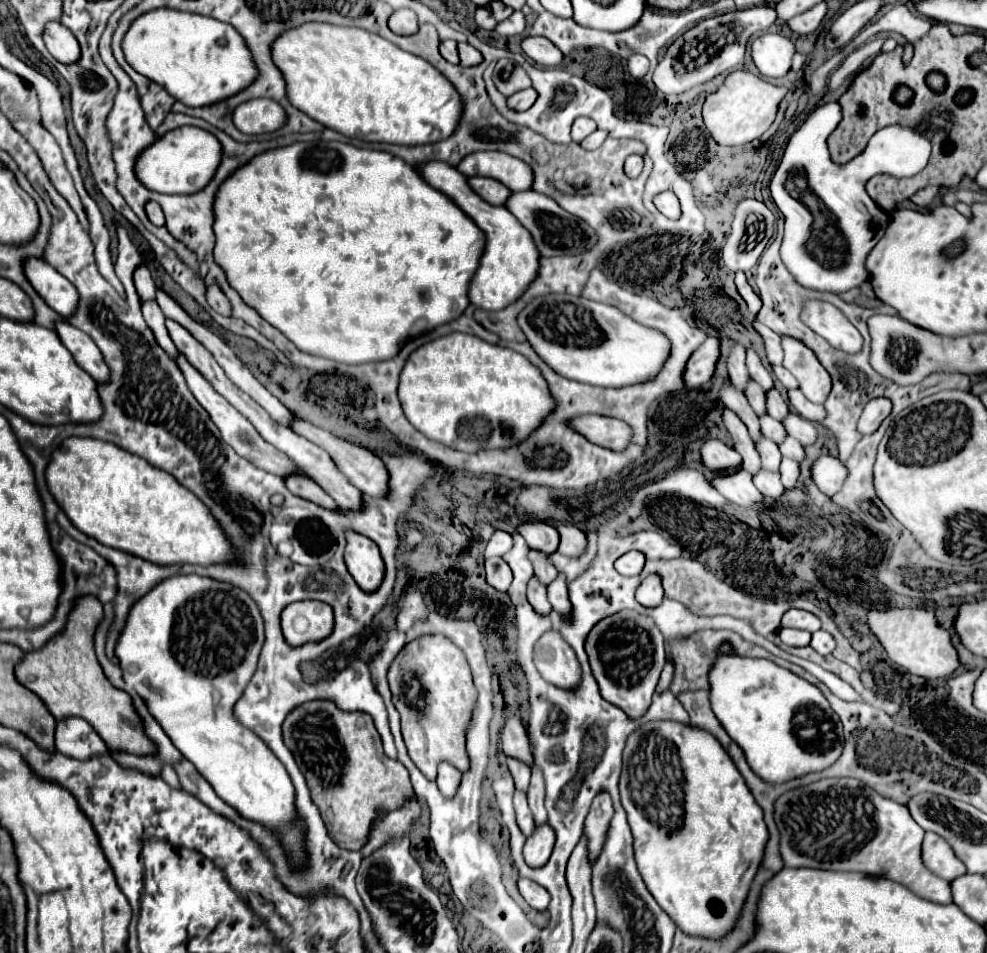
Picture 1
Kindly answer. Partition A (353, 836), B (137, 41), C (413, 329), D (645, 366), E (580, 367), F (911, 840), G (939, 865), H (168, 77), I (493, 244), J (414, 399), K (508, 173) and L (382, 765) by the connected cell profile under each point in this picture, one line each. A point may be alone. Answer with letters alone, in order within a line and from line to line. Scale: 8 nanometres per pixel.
A L
B H
C
D E
F
G
I
J
K

